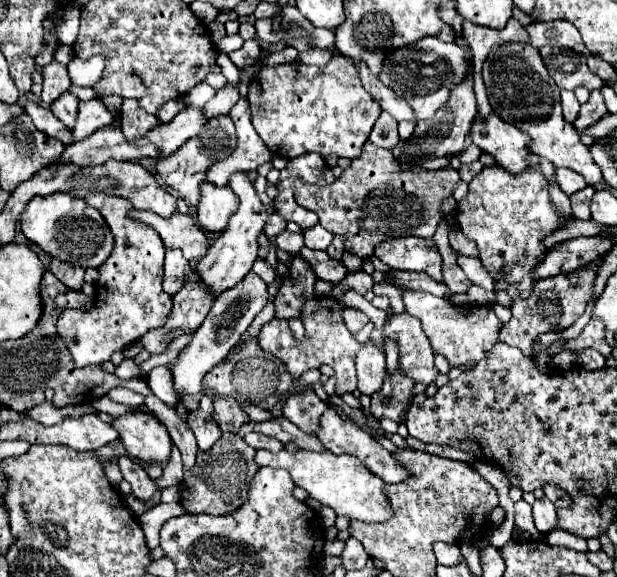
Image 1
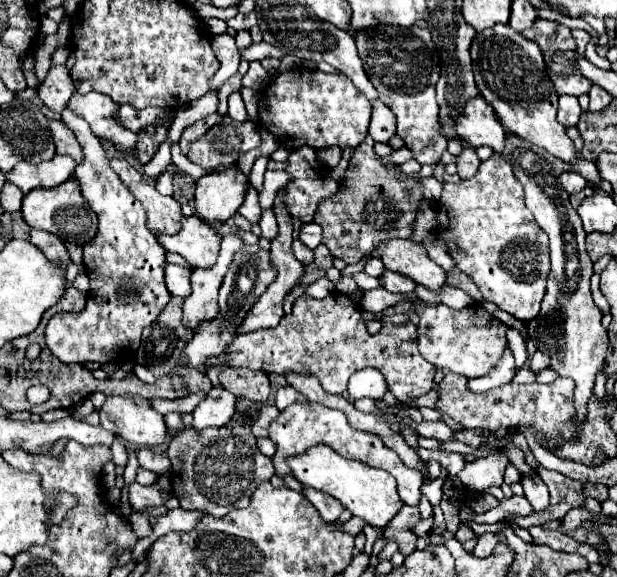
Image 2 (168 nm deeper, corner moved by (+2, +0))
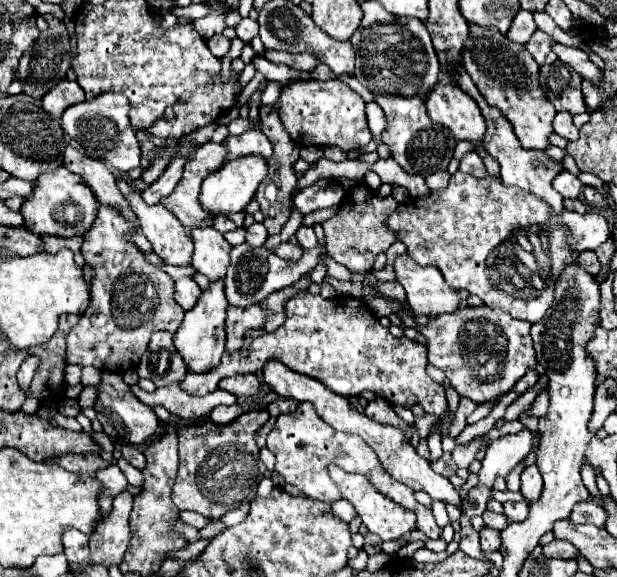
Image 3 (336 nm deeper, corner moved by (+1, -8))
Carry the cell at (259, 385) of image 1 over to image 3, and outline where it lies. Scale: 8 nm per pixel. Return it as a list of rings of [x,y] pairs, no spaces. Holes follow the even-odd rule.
[[[248,374],[248,376],[230,376],[230,378],[224,378],[224,380],[220,380],[218,386],[220,386],[222,390],[234,394],[234,396],[252,398],[252,396],[258,394],[260,382],[258,382],[258,376]]]

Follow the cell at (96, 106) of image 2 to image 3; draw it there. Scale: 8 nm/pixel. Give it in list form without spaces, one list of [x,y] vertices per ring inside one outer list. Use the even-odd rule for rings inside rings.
[[[104,94],[96,96],[94,100],[74,104],[66,108],[60,120],[64,132],[76,142],[86,154],[106,162],[108,166],[114,166],[116,170],[128,172],[132,168],[140,166],[140,142],[134,136],[134,130],[128,120],[128,100],[124,96],[116,94]]]

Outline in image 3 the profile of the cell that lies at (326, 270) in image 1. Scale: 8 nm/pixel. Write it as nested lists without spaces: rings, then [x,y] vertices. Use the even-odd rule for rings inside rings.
[[[284,242],[284,244],[280,244],[280,246],[274,250],[274,254],[280,256],[280,258],[286,258],[286,260],[298,260],[298,258],[302,256],[302,248],[300,248],[300,246],[294,246],[294,244],[290,244],[290,242]]]

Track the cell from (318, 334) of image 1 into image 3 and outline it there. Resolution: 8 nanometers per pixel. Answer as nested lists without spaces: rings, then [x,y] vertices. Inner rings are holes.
[[[298,292],[284,304],[284,310],[284,324],[270,334],[254,338],[250,354],[246,350],[224,354],[218,368],[206,374],[186,374],[180,388],[192,392],[192,396],[206,396],[214,392],[218,382],[226,376],[260,374],[268,360],[280,360],[290,370],[320,380],[344,398],[372,392],[394,406],[412,408],[420,404],[434,416],[446,412],[448,402],[444,388],[426,374],[426,346],[406,336],[394,338],[362,300],[354,296],[334,296],[326,300],[320,294]]]

